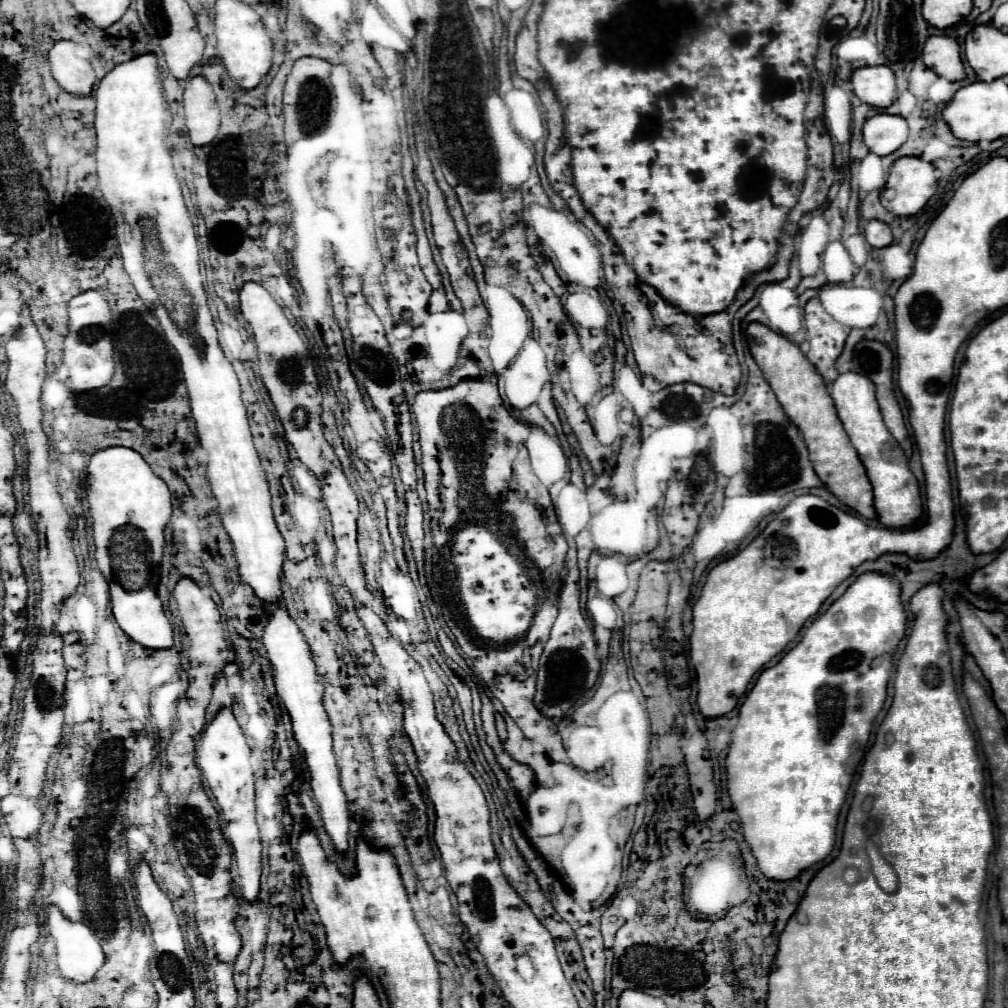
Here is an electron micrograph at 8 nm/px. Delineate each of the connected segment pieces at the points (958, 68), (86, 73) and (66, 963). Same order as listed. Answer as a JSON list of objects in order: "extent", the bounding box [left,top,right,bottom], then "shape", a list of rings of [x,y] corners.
[{"extent":[923,35,965,81],"shape":[[[931,35],[923,47],[923,63],[939,77],[945,77],[949,81],[965,79],[961,49],[953,37]]]},{"extent":[49,41,95,97],"shape":[[[57,41],[49,51],[51,73],[55,81],[71,95],[87,97],[95,85],[95,73],[91,63],[81,57],[81,51],[71,41]]]},{"extent":[45,905,105,983],"shape":[[[47,905],[45,907],[45,919],[47,919],[47,927],[53,939],[57,939],[57,965],[59,965],[59,973],[63,979],[67,981],[75,981],[75,983],[87,983],[95,977],[97,969],[103,965],[105,955],[103,949],[99,945],[97,935],[93,933],[91,927],[87,927],[81,921],[71,921],[67,919],[59,907],[55,905]]]}]

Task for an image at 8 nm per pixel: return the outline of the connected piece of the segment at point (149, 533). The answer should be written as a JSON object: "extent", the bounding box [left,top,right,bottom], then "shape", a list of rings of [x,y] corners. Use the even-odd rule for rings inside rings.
{"extent":[87,447,173,649],"shape":[[[109,447],[91,455],[91,463],[87,467],[87,503],[93,519],[93,539],[97,545],[97,553],[103,549],[109,553],[109,569],[105,569],[109,587],[111,587],[111,607],[119,627],[137,643],[149,649],[165,649],[173,647],[173,631],[165,617],[161,599],[151,583],[157,581],[157,571],[163,559],[163,529],[173,511],[173,497],[167,483],[153,473],[149,463],[141,457],[141,453],[129,447]]]}

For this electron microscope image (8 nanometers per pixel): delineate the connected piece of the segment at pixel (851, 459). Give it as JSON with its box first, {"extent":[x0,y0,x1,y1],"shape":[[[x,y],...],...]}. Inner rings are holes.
{"extent":[747,323,877,521],"shape":[[[751,323],[747,327],[747,339],[749,339],[751,355],[761,367],[767,383],[775,391],[783,411],[799,427],[819,479],[843,505],[851,507],[853,511],[857,511],[859,515],[867,519],[877,521],[871,481],[867,481],[867,471],[863,469],[863,463],[859,461],[859,455],[855,447],[851,445],[847,431],[843,429],[843,423],[839,421],[839,415],[835,413],[835,403],[821,375],[817,373],[817,369],[807,361],[799,345],[791,343],[789,339],[771,331],[769,327],[761,323]]]}

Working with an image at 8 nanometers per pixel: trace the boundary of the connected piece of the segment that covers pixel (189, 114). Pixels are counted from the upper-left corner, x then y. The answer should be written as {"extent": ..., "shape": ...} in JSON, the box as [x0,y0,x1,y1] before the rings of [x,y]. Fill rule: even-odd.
{"extent":[183,79,219,145],"shape":[[[189,79],[183,93],[183,109],[193,145],[209,145],[219,131],[219,107],[215,103],[213,87],[207,79]]]}

